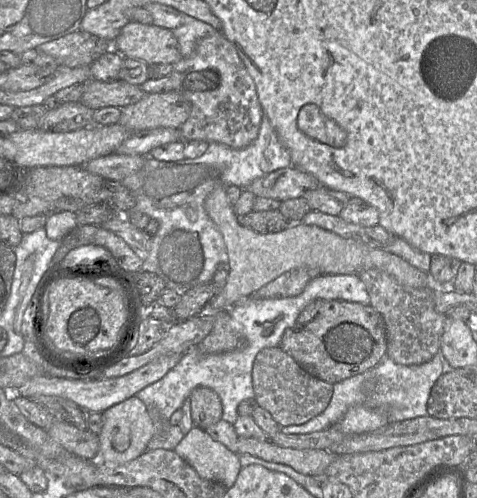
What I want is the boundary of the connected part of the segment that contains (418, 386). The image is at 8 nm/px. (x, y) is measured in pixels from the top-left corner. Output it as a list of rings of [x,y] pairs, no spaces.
[[[440,353],[428,362],[411,366],[396,364],[385,354],[375,367],[333,384],[331,400],[321,414],[304,424],[280,427],[280,432],[286,435],[296,435],[328,429],[356,405],[383,410],[388,424],[426,416],[431,388],[446,370],[445,361]]]

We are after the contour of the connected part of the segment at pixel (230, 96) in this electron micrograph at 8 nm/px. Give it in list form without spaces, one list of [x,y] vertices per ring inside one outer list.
[[[221,31],[199,41],[194,53],[181,58],[170,73],[173,90],[191,105],[188,119],[180,126],[181,140],[221,143],[234,149],[250,145],[258,136],[263,117],[256,85],[236,47]]]

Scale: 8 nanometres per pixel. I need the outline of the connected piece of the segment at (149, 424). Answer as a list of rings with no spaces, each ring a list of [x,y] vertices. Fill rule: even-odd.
[[[136,396],[118,403],[102,413],[103,427],[99,434],[98,462],[125,464],[141,456],[155,435],[155,428],[145,404]]]

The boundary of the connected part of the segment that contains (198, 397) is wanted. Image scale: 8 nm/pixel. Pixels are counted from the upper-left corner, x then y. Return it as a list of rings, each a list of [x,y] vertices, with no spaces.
[[[208,387],[192,390],[189,401],[194,426],[203,430],[222,419],[222,403],[218,394]]]

